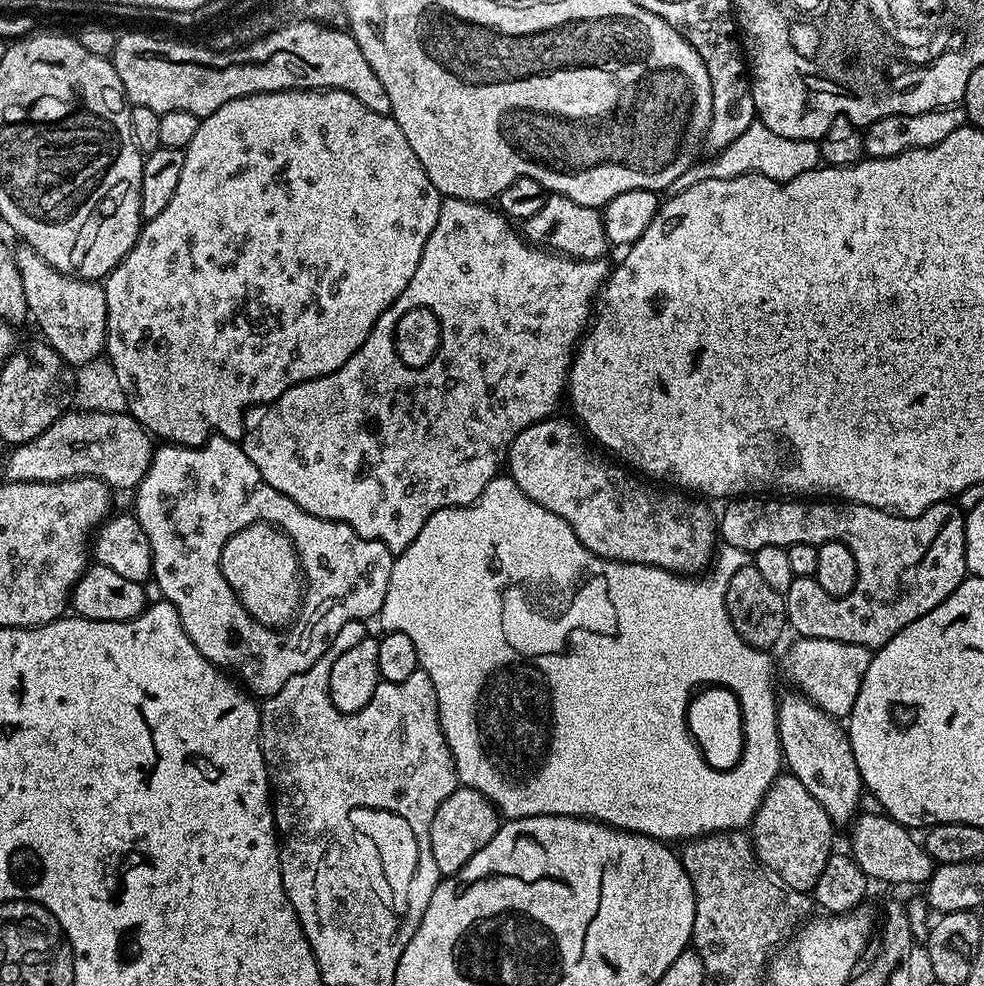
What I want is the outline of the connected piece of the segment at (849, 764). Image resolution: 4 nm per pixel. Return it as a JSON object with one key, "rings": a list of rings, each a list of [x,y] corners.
{"rings":[[[799,692],[789,693],[779,697],[776,709],[780,748],[784,752],[787,771],[818,798],[833,825],[847,825],[857,815],[856,803],[862,793],[862,781],[845,725]]]}

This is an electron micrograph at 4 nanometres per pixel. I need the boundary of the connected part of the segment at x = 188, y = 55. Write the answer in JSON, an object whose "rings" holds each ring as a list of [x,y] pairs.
{"rings":[[[306,20],[285,24],[260,40],[229,52],[213,52],[207,46],[199,48],[180,40],[159,40],[144,32],[121,31],[110,59],[128,95],[129,105],[146,106],[158,113],[190,110],[190,114],[203,118],[214,114],[218,106],[234,102],[234,98],[259,92],[326,88],[354,94],[362,106],[370,106],[370,110],[383,116],[392,111],[378,74],[362,58],[362,50],[358,50],[352,33],[327,23]]]}

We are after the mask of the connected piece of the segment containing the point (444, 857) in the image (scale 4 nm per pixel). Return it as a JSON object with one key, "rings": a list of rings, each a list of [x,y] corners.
{"rings":[[[456,787],[450,798],[438,806],[434,822],[430,822],[430,851],[434,854],[434,866],[438,866],[441,877],[452,876],[462,870],[462,866],[466,866],[466,862],[470,862],[470,858],[490,842],[490,838],[494,838],[501,823],[502,817],[495,804],[482,793],[473,788]]]}

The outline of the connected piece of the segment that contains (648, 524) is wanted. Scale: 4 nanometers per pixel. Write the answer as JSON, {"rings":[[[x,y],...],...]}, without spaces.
{"rings":[[[556,419],[539,420],[534,426],[522,430],[508,451],[507,475],[518,482],[518,490],[522,490],[526,498],[558,514],[558,518],[562,518],[574,530],[574,534],[578,534],[578,542],[582,542],[586,550],[607,560],[649,564],[681,574],[699,574],[711,565],[718,547],[718,520],[706,505],[699,504],[704,502],[691,495],[645,482],[639,475],[593,447],[589,437],[571,419]]]}

